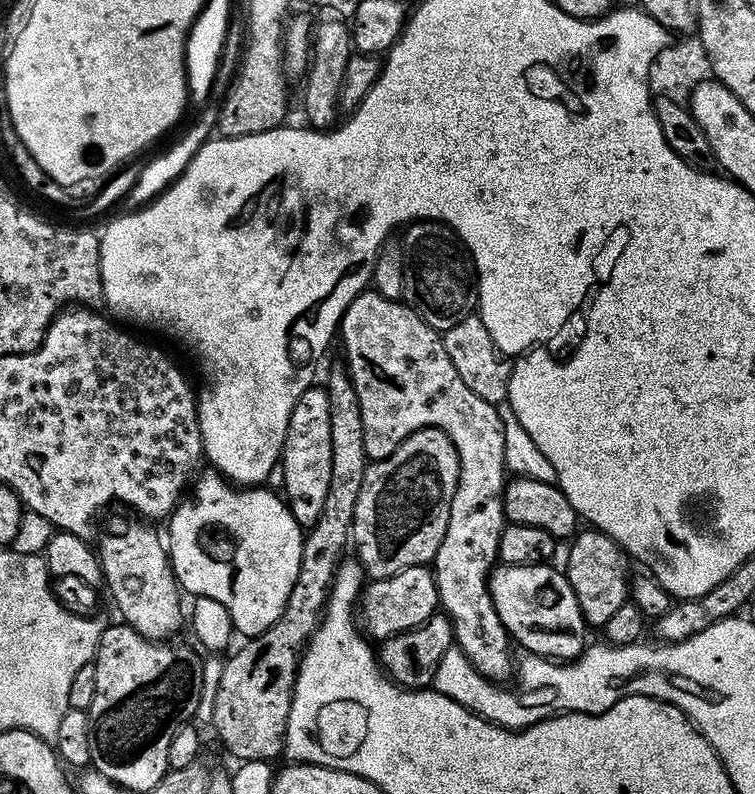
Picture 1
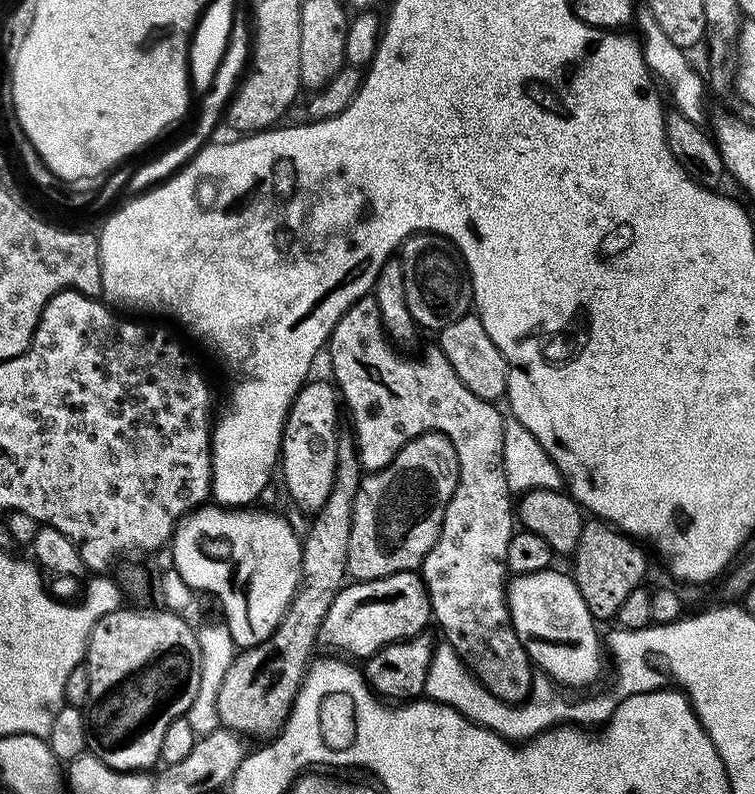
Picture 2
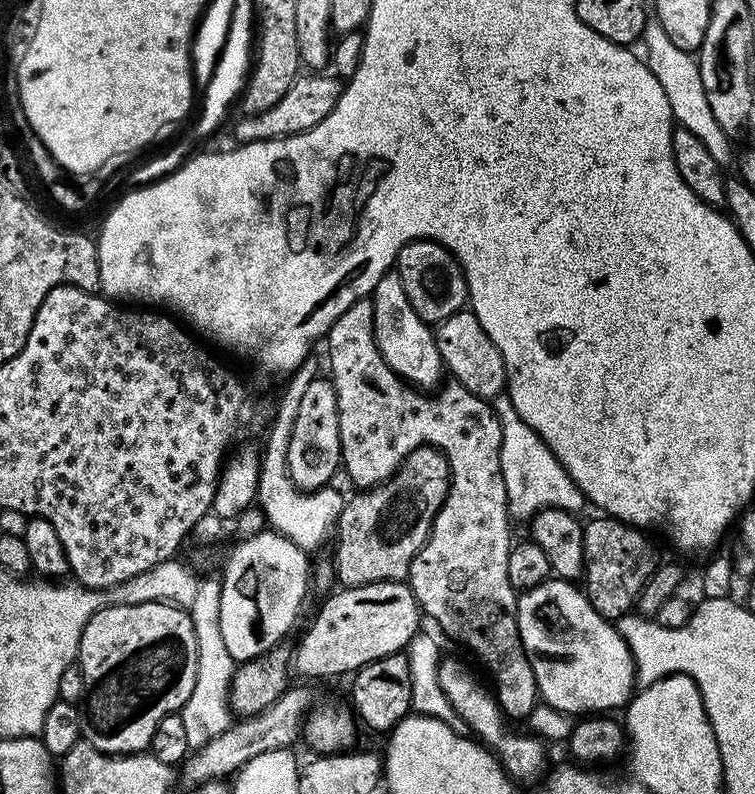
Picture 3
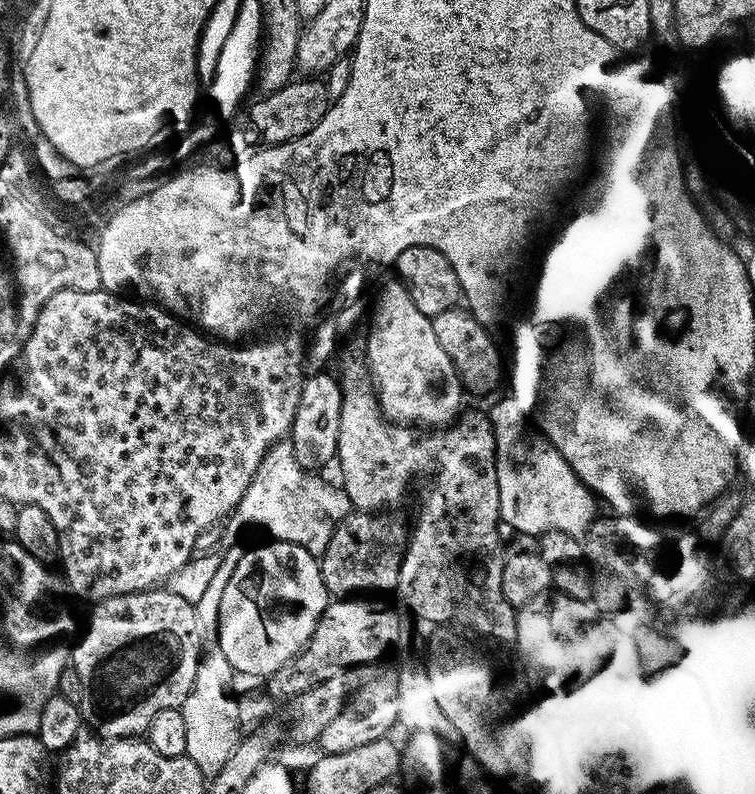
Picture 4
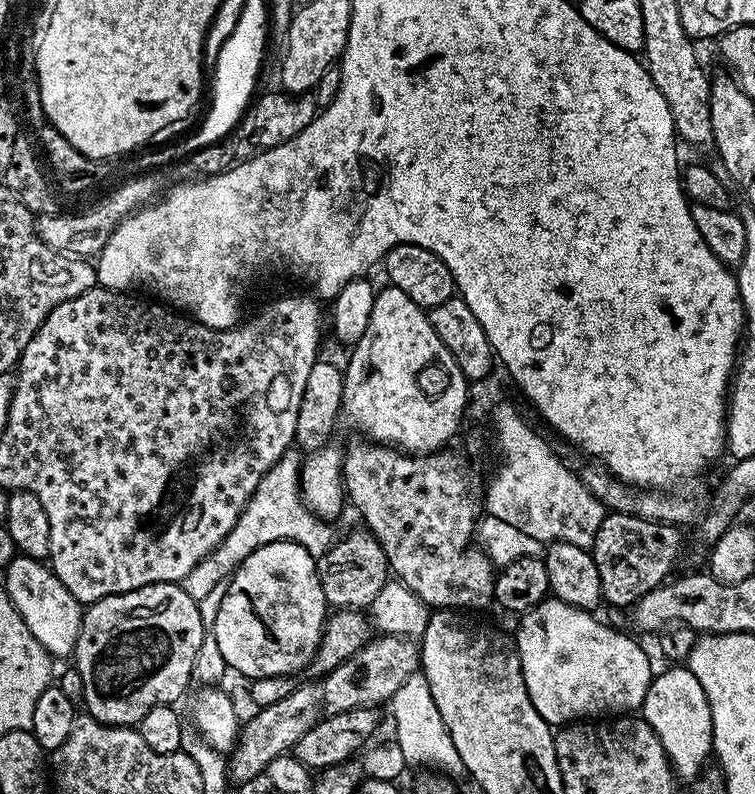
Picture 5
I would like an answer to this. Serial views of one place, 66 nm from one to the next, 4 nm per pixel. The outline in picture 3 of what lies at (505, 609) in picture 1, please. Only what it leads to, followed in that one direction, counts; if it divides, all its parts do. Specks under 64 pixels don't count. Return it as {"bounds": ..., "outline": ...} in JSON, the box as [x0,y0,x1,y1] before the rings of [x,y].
{"bounds":[516,578,637,714],"outline":[[[559,578],[546,579],[538,586],[521,591],[516,609],[522,646],[529,653],[536,690],[543,703],[569,714],[604,714],[607,708],[623,709],[627,705],[634,692],[632,684],[637,683],[636,665],[632,662],[628,643],[620,637],[613,621],[594,610],[587,595],[575,583]]]}

